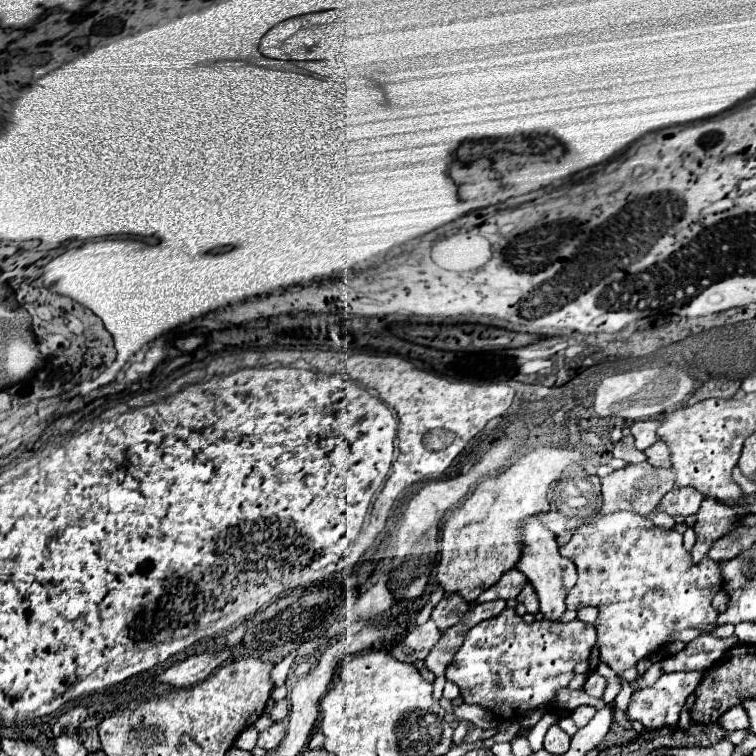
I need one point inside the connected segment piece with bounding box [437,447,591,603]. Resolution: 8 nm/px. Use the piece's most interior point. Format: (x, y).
(481, 541)

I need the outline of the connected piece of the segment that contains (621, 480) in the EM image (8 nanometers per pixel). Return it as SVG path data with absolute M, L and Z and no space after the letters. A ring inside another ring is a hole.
M647 461L637 463L637 465L627 465L623 469L615 469L611 475L601 479L601 495L603 495L603 505L599 513L591 519L595 523L599 517L615 513L615 511L633 511L637 515L649 515L653 507L663 499L667 491L675 487L675 475L671 469L657 469L649 467Z

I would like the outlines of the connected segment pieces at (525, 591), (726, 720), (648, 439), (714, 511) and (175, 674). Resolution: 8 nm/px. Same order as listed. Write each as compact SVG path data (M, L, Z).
M527 583L523 589L521 589L521 593L517 595L517 601L519 603L523 603L525 607L527 607L527 611L529 613L539 613L539 599L537 599L537 595L535 595L535 589L533 589L533 585L531 583Z
M737 705L737 707L731 707L729 711L725 711L725 715L721 715L719 725L725 727L727 731L747 729L749 727L749 717L745 715L745 709L741 705Z
M647 419L647 421L635 421L629 431L635 437L635 447L643 451L645 447L653 445L657 441L657 419Z
M710 497L703 499L697 513L697 523L693 527L697 535L697 543L691 549L693 563L699 563L719 537L733 531L737 527L737 519L743 515L747 515L745 507L723 505Z
M219 651L219 653L203 653L193 655L173 667L169 667L165 673L155 677L155 681L163 681L173 687L189 687L205 677L209 677L217 667L221 667L233 653L231 651Z

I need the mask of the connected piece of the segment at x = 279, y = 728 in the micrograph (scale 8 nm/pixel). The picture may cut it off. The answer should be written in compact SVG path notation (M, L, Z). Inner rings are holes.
M273 723L269 729L259 733L257 747L265 749L265 751L273 751L281 743L283 737L285 737L285 725L283 723Z

